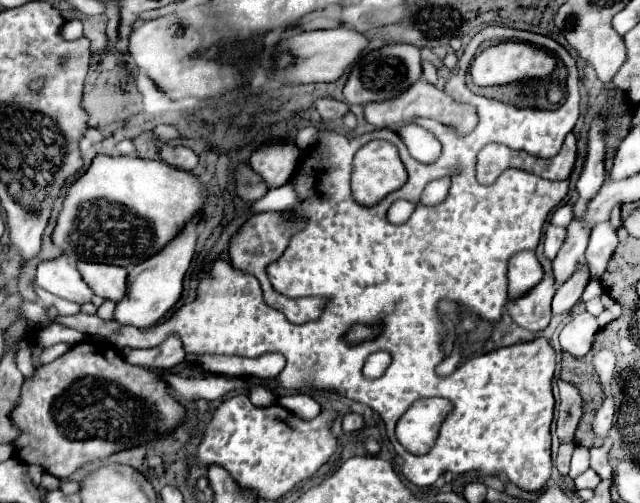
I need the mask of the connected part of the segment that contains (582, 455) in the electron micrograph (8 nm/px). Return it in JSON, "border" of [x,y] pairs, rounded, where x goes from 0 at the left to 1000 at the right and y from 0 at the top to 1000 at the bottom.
{"border":[[[900,887],[894,899],[894,922],[891,922],[891,942],[909,942],[922,930],[919,922],[919,891]]]}

